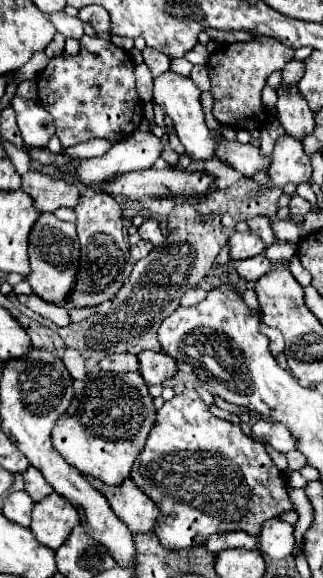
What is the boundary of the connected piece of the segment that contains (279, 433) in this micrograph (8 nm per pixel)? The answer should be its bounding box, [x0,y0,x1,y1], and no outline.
[251,420,295,452]

